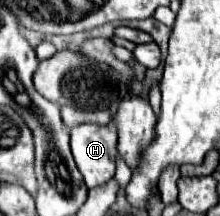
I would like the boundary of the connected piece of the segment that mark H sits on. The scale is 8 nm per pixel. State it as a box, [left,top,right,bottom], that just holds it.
[71,123,117,189]

